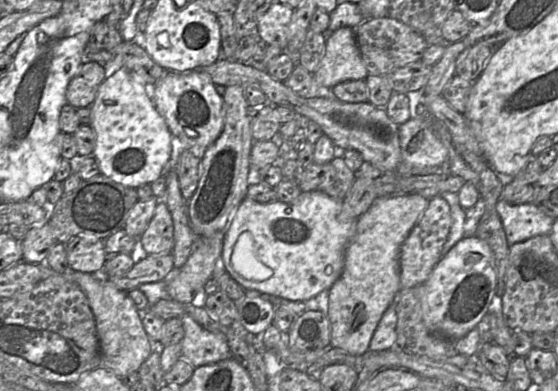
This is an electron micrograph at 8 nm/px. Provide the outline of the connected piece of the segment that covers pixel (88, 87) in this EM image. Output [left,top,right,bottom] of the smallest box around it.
[67,60,105,108]

